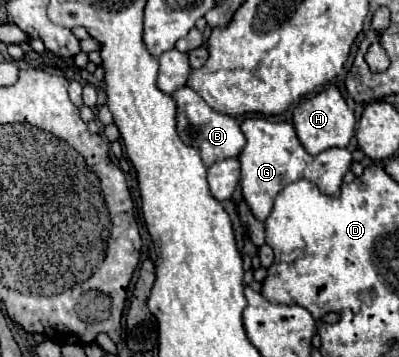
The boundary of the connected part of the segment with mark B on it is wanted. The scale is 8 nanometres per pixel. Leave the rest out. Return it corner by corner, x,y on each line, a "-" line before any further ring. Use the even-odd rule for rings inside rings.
183,86
179,90
173,92
173,98
177,102
177,132
179,138
201,150
201,160
205,166
211,166
217,160
225,160
225,158
233,158
239,156
243,146
245,146
245,136
239,128
239,122
231,116
223,116
219,112
215,112
213,108
209,108
209,104
189,86

